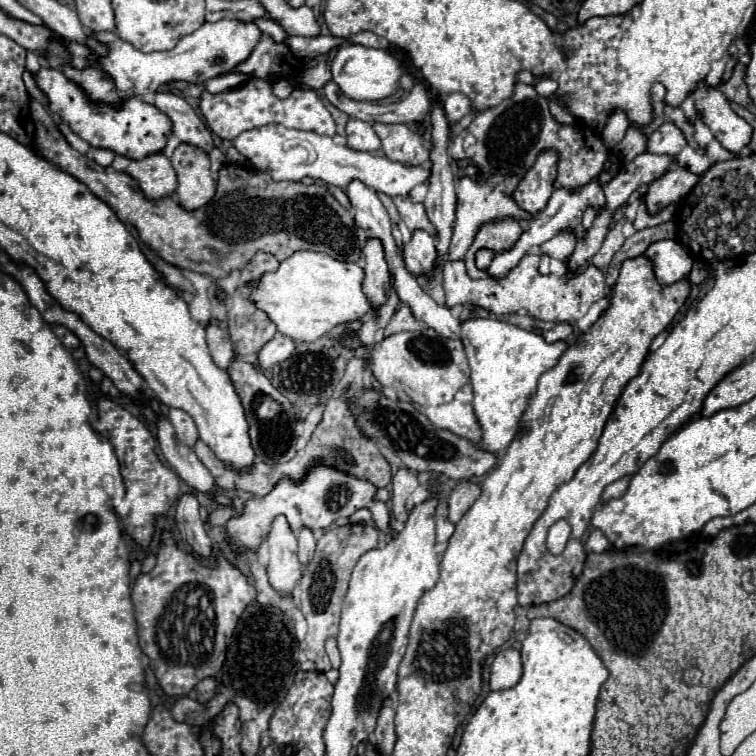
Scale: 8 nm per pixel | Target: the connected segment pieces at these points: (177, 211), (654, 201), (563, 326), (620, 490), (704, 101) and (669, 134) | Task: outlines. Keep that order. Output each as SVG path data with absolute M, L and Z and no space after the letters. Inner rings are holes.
M30 98L30 116L36 136L34 150L64 172L72 174L76 180L84 182L92 194L116 212L122 222L136 226L142 242L172 266L220 278L234 270L242 270L256 250L270 252L278 260L284 260L298 250L324 252L344 262L358 262L360 258L360 246L354 230L346 228L342 220L336 218L338 214L328 206L324 194L318 192L316 186L274 182L268 172L250 170L238 164L224 164L218 172L214 198L206 206L188 212L172 196L154 202L148 200L142 196L134 178L124 172L116 172L110 166L102 168L88 156L74 150L60 134L46 106L34 98Z
M684 166L666 172L656 182L652 182L648 186L648 192L644 194L644 204L646 204L648 212L656 214L666 206L684 200L688 190L692 190L692 186L696 186L696 182L698 182L698 176L688 172Z
M560 322L560 324L556 324L554 328L550 328L548 332L544 332L542 336L544 336L548 342L556 342L556 340L566 340L572 332L574 332L572 324L568 324L568 322Z
M624 476L624 478L608 484L608 486L604 488L604 492L602 492L602 503L606 503L608 500L612 500L612 498L620 498L620 496L626 492L626 488L628 488L630 478L632 478L632 476Z
M700 82L692 92L692 98L696 102L696 110L702 114L702 122L712 130L716 140L726 150L740 154L752 138L752 126L730 108L730 102L718 88Z
M662 124L648 136L646 152L650 154L670 154L674 160L680 150L686 146L684 134L674 124Z

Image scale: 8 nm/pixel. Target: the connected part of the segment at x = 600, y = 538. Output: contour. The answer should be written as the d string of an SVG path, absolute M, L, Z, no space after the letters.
M596 528L591 530L588 540L585 543L586 552L602 553L606 552L608 548L610 548L610 542L608 542L608 538L606 538L606 536L604 536L600 530L596 530Z

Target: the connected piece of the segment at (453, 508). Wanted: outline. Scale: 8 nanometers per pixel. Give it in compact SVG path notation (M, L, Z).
M460 482L452 490L452 494L448 498L448 510L450 510L448 512L448 520L456 524L470 510L470 506L476 502L478 496L480 496L480 486L478 484L474 484L474 482Z

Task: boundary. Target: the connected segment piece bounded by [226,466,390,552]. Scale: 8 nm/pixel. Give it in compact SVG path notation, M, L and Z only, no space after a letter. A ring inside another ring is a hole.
M312 466L300 480L292 480L284 476L280 478L278 484L274 484L274 488L266 496L262 498L254 496L246 500L242 514L228 520L226 532L230 536L230 548L234 552L240 552L240 548L258 550L258 546L264 542L264 538L270 532L270 520L274 520L280 514L286 516L292 530L298 530L300 526L312 526L314 530L314 528L328 528L340 516L350 516L358 508L370 508L370 512L374 514L376 526L388 532L388 522L390 522L388 506L384 502L372 500L374 492L376 492L376 486L370 484L368 480L350 476L332 466Z

